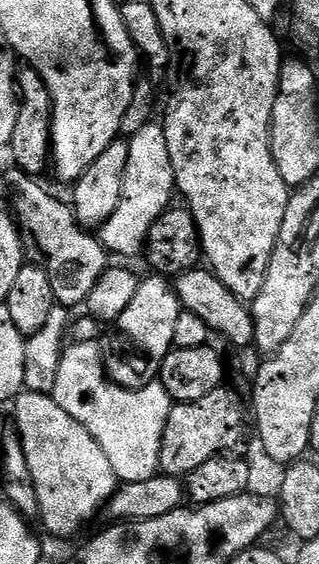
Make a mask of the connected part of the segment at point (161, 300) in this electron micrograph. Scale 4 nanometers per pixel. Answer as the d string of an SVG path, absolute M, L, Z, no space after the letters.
M151 273L148 276L140 282L125 313L115 320L115 335L109 336L107 343L102 344L106 378L125 390L139 390L156 382L165 357L175 347L173 332L181 310L175 288L162 275Z

